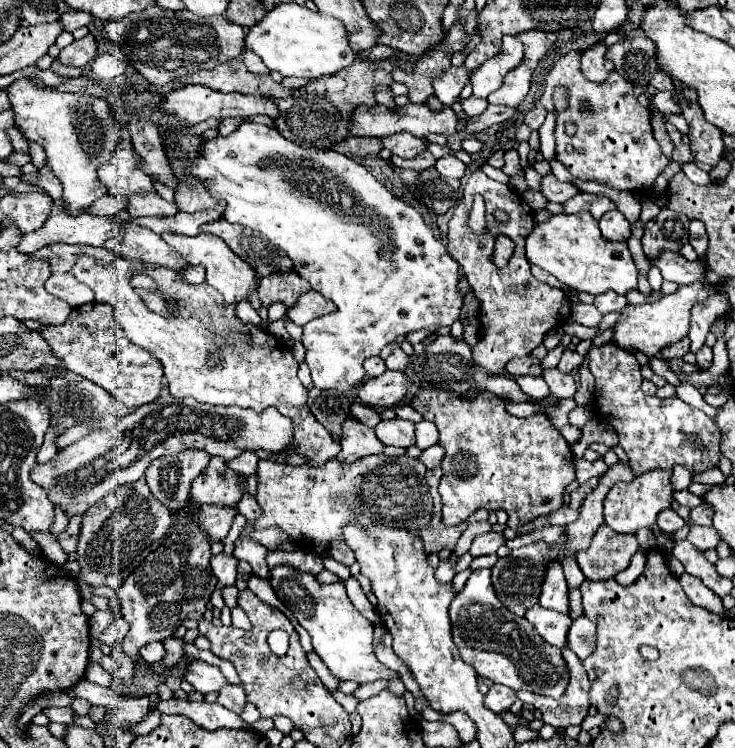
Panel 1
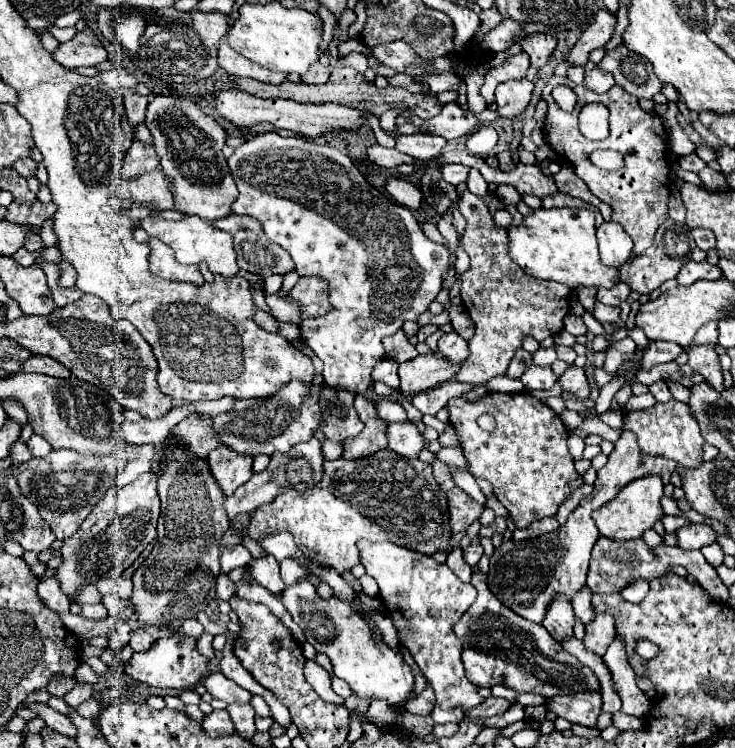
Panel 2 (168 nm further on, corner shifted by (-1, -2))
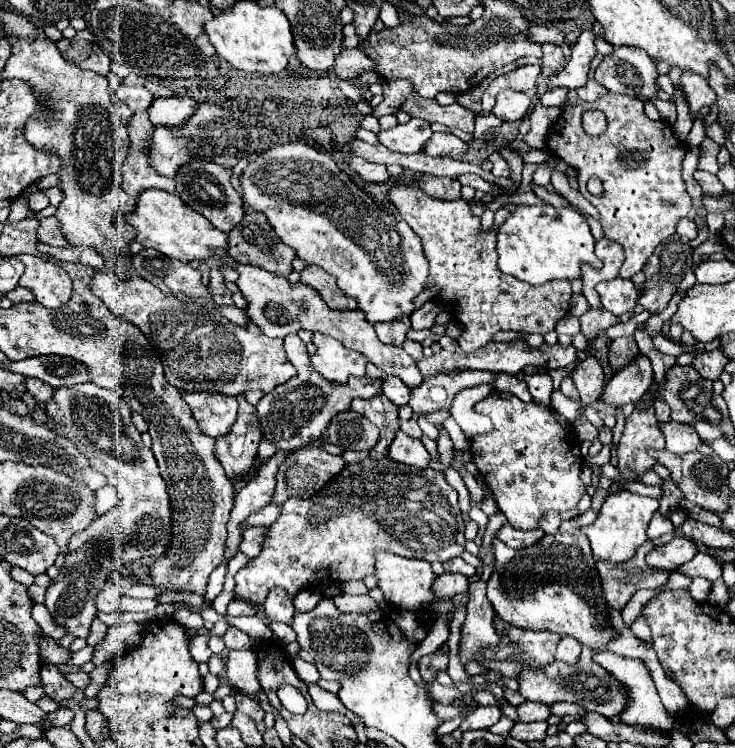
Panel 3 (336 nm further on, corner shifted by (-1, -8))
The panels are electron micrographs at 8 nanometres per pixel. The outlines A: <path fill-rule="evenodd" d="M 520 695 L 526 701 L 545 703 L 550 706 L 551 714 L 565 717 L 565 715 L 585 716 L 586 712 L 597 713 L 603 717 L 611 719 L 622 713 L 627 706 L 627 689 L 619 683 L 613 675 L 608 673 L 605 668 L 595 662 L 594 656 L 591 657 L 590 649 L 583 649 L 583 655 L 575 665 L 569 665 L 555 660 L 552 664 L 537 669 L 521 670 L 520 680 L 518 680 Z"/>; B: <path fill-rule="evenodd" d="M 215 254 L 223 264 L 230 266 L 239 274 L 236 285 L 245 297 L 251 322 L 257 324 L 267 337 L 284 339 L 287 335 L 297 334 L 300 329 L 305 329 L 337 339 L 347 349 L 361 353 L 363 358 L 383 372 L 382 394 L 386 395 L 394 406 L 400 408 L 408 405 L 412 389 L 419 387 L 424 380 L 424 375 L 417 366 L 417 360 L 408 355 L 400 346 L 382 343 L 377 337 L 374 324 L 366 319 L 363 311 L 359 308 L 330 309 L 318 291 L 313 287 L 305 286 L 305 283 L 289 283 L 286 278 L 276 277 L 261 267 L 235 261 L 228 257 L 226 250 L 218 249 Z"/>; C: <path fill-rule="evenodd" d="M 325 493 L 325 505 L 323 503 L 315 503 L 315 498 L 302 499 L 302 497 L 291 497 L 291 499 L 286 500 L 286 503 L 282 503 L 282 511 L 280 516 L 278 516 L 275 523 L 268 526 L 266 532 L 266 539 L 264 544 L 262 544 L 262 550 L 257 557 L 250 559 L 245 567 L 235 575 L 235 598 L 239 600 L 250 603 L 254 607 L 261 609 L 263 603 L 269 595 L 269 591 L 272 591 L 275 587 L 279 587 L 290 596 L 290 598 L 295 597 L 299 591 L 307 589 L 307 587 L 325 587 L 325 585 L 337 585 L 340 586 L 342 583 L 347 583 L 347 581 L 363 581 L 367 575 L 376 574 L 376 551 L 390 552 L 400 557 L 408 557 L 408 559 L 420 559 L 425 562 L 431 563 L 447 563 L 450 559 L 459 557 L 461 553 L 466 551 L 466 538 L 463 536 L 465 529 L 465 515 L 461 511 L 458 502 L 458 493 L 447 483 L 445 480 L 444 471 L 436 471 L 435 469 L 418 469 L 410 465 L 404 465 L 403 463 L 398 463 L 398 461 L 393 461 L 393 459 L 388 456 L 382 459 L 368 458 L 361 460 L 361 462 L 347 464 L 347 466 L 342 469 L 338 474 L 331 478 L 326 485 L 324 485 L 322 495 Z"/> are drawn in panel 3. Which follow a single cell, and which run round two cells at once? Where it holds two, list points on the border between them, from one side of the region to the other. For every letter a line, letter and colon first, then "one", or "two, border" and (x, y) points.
A: two, border (549, 705), (557, 701), (565, 701), (580, 705), (586, 711)
B: two, border (384, 376), (394, 375), (411, 389)
C: one

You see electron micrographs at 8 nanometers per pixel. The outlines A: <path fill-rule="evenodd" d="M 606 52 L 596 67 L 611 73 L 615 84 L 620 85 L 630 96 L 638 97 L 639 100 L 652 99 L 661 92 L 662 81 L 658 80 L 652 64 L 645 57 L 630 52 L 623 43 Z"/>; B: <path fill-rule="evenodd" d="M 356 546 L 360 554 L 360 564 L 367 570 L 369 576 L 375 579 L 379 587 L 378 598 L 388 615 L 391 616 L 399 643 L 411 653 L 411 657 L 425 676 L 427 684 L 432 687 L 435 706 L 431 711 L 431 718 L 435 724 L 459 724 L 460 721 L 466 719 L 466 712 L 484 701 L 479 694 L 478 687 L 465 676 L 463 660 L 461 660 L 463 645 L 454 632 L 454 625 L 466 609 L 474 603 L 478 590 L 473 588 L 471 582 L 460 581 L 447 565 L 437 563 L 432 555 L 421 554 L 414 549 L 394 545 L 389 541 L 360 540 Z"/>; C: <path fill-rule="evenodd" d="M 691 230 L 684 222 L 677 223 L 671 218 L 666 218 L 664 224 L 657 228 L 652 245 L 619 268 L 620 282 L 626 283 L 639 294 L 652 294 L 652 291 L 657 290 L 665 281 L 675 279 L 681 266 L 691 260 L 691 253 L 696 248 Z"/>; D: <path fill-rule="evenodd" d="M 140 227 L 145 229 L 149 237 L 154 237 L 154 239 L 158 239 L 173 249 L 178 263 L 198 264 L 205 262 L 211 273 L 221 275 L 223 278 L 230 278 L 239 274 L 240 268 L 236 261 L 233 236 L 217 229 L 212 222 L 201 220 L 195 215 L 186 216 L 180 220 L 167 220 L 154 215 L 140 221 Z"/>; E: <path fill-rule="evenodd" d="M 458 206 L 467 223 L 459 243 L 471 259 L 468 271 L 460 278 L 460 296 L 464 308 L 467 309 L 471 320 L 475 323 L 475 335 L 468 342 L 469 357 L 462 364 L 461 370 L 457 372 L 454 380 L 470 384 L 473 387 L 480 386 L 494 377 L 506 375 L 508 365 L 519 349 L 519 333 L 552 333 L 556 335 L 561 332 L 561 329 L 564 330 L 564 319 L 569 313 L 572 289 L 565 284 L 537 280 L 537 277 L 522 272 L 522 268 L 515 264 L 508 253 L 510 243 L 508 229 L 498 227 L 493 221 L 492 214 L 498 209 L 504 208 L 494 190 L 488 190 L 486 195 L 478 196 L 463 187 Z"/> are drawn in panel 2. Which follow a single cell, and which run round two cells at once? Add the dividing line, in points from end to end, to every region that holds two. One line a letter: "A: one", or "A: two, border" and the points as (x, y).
A: one
B: one
C: one
D: one
E: one

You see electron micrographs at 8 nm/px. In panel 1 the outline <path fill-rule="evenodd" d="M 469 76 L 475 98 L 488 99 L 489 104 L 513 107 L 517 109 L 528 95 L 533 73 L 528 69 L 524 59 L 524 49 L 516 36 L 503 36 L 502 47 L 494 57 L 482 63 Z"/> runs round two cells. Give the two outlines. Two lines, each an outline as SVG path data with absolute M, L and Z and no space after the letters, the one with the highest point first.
M503 36L500 51L469 76L474 97L487 99L490 93L501 87L506 74L522 62L525 62L522 42L516 36Z
M525 62L506 74L500 88L487 97L489 104L517 109L528 95L533 73Z

